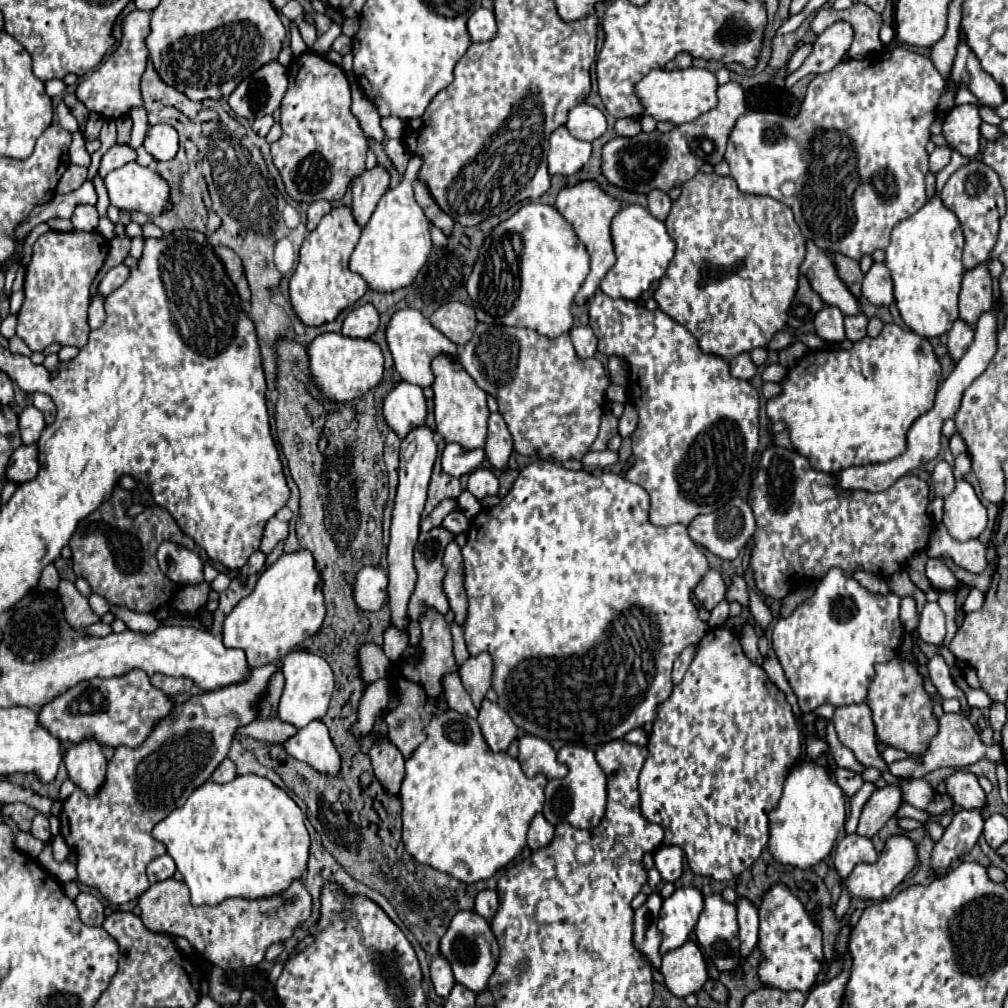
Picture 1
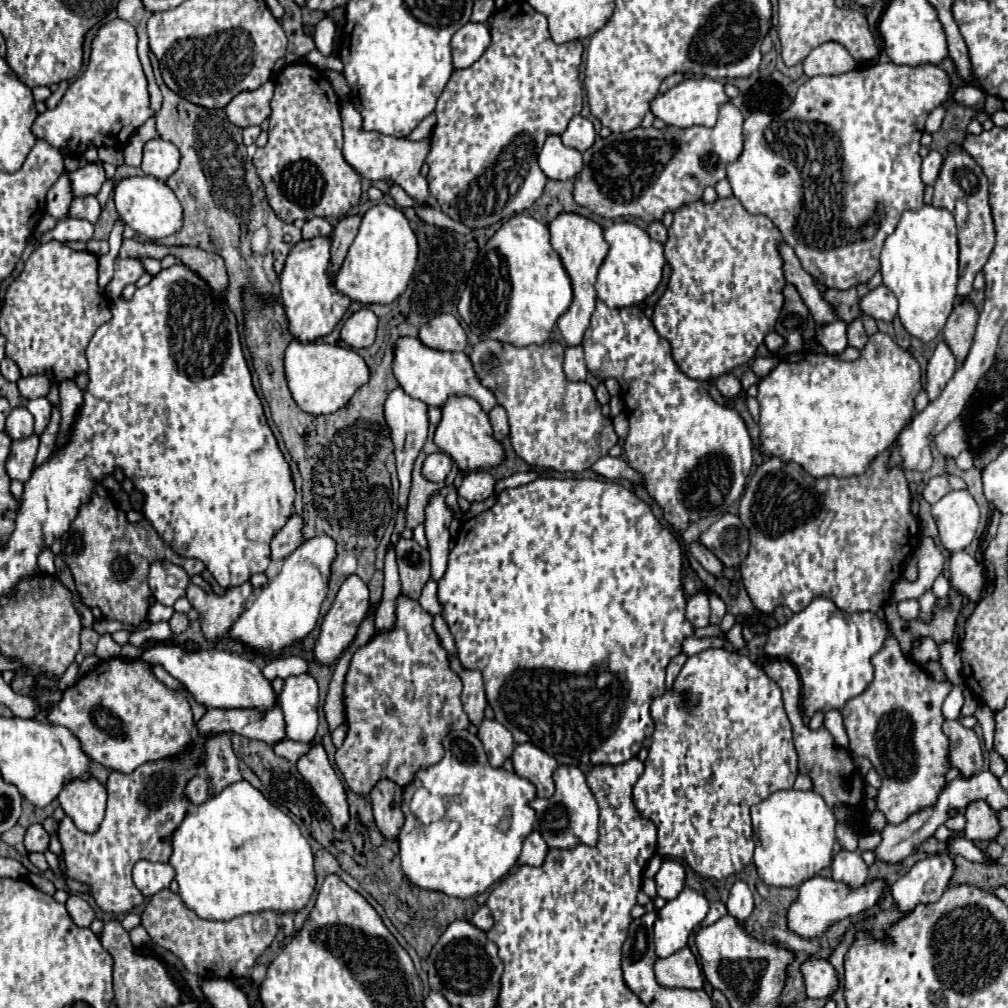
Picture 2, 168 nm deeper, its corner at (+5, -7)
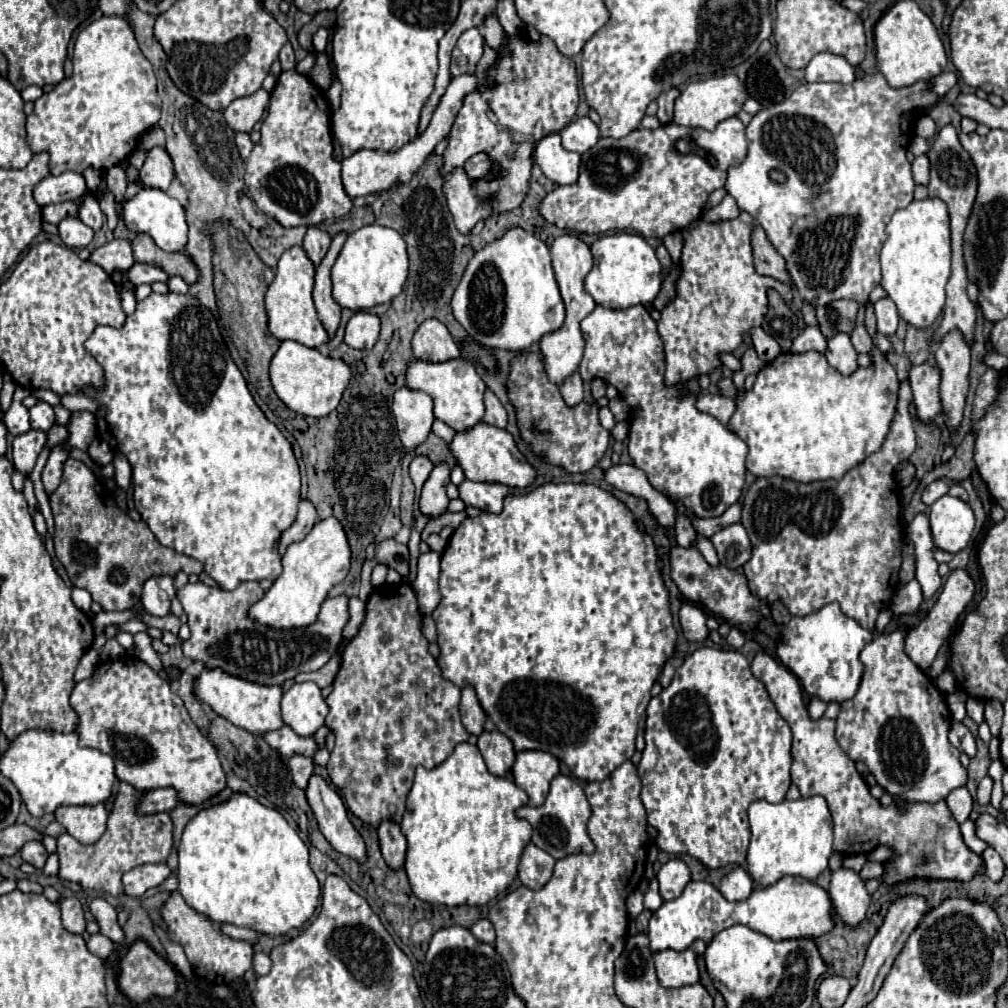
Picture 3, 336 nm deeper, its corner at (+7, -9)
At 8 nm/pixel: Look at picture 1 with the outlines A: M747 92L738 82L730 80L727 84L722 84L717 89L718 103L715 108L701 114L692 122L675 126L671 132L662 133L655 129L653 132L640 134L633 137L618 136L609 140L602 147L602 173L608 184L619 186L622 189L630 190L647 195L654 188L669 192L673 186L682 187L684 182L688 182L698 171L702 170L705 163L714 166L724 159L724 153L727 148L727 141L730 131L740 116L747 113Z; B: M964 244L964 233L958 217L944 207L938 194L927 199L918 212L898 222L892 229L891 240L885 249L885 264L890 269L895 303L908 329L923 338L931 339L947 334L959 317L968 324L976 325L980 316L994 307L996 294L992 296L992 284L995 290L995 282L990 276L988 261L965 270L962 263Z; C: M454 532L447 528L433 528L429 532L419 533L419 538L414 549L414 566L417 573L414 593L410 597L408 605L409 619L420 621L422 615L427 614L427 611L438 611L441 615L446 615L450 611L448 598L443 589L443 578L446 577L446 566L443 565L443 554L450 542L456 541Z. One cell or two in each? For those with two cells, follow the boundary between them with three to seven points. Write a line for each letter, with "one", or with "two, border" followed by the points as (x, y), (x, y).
A: one
B: two, border (965, 270), (961, 277), (958, 296), (959, 316)
C: one

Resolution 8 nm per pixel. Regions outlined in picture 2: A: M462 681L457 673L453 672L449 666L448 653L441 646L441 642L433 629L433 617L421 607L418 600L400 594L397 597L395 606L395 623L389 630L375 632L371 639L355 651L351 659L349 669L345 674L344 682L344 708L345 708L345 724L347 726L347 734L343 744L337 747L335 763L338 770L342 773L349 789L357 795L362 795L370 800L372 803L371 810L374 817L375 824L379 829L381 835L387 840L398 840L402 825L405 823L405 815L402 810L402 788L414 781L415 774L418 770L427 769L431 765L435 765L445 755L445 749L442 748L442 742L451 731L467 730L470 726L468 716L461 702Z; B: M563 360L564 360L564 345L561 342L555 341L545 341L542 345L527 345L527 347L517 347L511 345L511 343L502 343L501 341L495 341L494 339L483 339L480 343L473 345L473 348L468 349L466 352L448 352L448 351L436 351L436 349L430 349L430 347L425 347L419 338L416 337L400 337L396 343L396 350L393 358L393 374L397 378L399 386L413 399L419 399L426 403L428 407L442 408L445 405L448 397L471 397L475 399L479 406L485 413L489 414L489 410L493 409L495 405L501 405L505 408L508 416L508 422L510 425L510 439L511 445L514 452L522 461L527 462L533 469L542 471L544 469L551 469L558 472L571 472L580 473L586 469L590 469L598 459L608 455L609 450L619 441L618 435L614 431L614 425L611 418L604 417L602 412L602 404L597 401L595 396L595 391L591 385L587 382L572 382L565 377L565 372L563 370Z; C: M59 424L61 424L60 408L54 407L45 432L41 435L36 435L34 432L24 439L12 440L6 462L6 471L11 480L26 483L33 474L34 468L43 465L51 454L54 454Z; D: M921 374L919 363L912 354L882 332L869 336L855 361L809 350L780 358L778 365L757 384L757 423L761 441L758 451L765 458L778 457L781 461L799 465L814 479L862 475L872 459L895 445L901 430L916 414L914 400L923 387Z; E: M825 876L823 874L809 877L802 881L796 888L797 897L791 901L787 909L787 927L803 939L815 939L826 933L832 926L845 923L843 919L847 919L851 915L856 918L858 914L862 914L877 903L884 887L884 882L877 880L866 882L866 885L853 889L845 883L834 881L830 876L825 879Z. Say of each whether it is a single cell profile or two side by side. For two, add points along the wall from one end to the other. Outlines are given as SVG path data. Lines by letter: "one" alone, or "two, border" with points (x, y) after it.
A: two, border (402, 787), (392, 780), (383, 778), (370, 791), (369, 798)
B: two, border (468, 351), (468, 358), (474, 373), (495, 396), (498, 403)
C: two, border (40, 435), (33, 464), (35, 466)
D: one
E: one

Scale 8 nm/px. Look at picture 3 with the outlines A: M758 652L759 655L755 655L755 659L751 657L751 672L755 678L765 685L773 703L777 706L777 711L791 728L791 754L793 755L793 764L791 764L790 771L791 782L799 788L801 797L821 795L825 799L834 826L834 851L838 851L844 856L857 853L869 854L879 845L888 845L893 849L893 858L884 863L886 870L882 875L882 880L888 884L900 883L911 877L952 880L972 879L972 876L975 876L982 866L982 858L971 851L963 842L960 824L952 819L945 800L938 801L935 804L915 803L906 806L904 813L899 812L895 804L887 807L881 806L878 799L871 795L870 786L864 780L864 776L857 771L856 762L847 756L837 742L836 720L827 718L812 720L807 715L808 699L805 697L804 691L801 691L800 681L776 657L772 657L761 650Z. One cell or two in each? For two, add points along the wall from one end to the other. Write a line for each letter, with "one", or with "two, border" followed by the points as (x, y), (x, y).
A: one

